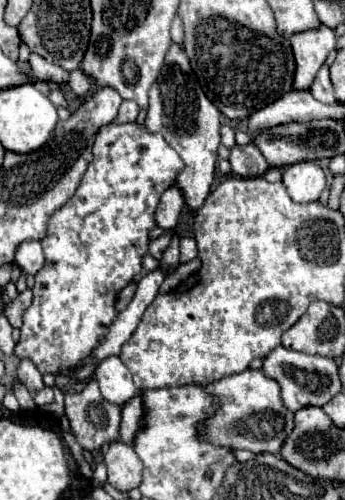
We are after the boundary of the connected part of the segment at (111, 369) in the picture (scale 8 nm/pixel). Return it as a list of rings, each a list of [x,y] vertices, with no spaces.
[[[119,357],[103,359],[95,371],[95,379],[99,381],[103,399],[119,407],[123,407],[131,397],[137,395],[137,387],[133,383],[131,371],[123,365]]]

